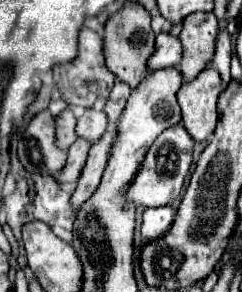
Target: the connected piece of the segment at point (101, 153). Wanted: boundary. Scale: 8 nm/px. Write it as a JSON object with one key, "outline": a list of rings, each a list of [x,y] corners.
{"outline":[[[104,133],[102,139],[90,147],[90,153],[88,153],[86,165],[80,173],[76,191],[70,197],[72,207],[80,207],[86,199],[90,199],[94,189],[98,187],[98,183],[102,179],[102,173],[106,169],[106,161],[108,161],[108,155],[110,155],[110,145],[114,143],[114,139],[116,139],[116,133]]]}

